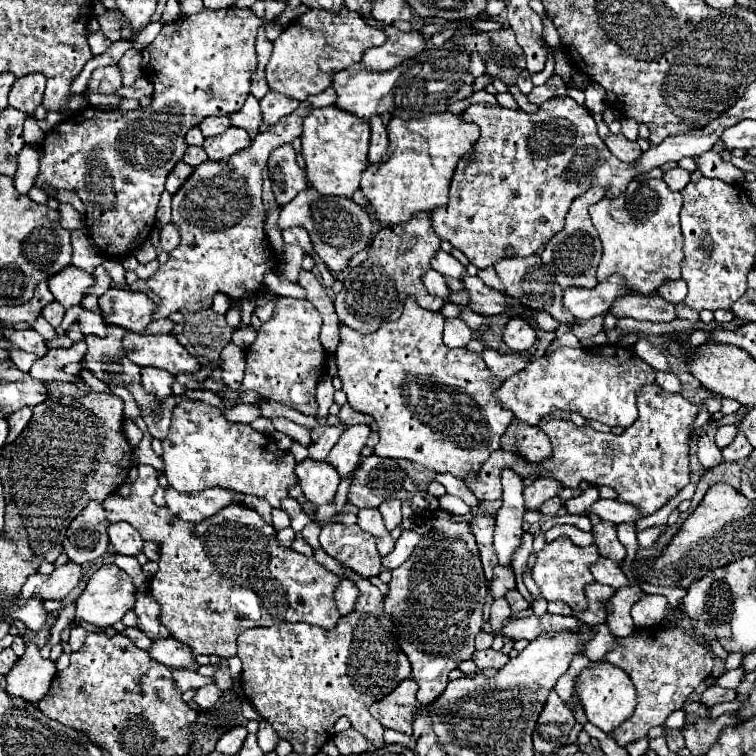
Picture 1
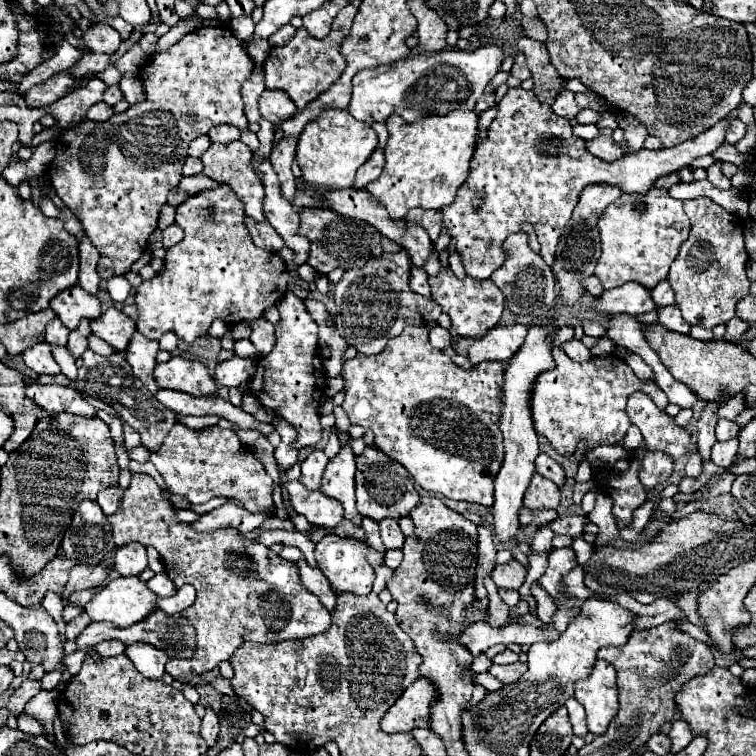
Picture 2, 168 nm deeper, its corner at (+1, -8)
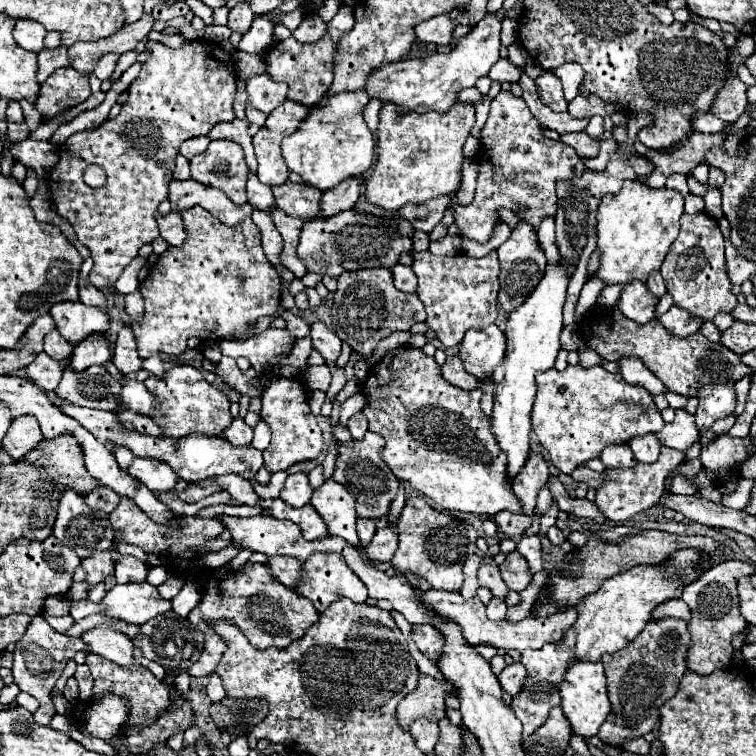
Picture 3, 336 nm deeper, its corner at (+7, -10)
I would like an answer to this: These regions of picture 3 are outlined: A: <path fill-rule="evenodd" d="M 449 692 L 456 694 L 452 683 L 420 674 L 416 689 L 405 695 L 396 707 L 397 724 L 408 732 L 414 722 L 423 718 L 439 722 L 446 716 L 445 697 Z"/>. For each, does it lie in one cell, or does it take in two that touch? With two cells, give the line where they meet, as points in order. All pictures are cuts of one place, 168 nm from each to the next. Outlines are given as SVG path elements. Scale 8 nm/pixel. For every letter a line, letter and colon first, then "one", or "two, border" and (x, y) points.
A: one

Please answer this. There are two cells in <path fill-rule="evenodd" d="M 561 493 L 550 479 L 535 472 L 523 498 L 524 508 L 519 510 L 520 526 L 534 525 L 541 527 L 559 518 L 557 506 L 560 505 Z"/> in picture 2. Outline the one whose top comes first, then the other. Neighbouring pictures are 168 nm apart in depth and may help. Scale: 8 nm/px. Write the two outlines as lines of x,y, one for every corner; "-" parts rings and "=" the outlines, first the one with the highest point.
535,472
523,498
523,506
532,510
553,509
560,505
561,493
550,479
=
522,508
519,510
518,521
520,526
534,525
541,527
546,523
553,522
554,519
559,518
559,513
553,509
532,510

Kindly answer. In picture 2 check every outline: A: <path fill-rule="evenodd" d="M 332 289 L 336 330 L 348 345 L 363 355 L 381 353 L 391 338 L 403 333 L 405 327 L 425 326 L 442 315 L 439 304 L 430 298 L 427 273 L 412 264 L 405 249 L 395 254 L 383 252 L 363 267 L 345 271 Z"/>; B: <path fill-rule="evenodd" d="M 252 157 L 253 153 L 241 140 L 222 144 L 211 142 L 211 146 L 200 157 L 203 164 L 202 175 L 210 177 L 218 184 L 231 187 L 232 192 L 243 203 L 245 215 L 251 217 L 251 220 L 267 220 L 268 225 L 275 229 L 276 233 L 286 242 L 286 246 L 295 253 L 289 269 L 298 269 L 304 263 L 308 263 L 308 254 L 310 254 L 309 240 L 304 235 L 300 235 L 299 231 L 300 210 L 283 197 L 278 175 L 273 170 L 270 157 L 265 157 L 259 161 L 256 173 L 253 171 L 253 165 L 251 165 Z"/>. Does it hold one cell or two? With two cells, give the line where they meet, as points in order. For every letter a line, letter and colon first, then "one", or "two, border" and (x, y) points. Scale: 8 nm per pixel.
A: two, border (412, 264), (408, 276), (409, 287), (420, 295), (429, 298)
B: two, border (256, 173), (255, 175), (263, 188), (262, 205), (266, 219)

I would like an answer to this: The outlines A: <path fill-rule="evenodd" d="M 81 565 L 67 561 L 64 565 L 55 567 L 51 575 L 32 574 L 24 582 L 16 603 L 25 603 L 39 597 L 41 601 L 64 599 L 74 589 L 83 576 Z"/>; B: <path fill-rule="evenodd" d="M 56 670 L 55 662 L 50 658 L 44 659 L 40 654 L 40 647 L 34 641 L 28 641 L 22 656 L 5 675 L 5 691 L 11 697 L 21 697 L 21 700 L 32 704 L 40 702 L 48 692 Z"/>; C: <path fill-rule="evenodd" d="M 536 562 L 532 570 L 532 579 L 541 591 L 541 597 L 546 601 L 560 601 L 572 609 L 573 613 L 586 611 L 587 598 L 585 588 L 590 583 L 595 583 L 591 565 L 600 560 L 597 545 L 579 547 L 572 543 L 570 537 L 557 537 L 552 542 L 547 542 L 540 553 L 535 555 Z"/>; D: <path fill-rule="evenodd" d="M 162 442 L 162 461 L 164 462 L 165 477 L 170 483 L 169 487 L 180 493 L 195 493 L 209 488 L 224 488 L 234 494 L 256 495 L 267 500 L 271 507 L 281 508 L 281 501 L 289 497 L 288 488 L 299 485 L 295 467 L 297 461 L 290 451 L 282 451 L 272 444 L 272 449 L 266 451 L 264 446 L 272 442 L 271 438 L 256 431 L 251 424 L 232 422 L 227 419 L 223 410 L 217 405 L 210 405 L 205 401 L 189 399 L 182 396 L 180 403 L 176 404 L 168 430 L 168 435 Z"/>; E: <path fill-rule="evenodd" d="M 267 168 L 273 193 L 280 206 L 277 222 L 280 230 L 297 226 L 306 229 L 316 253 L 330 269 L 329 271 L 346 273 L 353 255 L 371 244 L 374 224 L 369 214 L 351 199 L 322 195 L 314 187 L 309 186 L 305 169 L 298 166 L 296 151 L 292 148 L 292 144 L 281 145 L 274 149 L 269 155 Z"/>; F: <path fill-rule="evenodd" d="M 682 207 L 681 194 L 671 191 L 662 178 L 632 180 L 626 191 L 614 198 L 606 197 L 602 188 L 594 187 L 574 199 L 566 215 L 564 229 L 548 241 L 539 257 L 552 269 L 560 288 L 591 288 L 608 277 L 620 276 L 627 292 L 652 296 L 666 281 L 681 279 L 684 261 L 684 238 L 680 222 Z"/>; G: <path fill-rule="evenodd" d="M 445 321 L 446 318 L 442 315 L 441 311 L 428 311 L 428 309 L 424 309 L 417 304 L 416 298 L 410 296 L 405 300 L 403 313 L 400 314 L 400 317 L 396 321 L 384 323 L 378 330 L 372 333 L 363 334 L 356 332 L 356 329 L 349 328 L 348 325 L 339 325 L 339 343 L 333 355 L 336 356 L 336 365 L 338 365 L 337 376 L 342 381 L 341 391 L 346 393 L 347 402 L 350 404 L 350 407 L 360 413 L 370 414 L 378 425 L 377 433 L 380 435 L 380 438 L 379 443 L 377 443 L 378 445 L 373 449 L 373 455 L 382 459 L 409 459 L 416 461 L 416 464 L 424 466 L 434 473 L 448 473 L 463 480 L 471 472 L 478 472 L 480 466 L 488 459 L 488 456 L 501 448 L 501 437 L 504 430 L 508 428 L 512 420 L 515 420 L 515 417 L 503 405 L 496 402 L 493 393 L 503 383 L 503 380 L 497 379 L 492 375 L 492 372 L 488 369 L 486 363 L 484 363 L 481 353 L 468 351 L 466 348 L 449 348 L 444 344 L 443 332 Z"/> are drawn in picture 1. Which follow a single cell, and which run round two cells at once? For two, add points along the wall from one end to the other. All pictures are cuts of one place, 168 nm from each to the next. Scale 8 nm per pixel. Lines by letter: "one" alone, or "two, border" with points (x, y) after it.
A: one
B: one
C: one
D: one
E: two, border (309, 186), (294, 198), (280, 206)
F: two, border (605, 196), (588, 208), (591, 223), (601, 244), (601, 255), (596, 270), (598, 281)
G: one

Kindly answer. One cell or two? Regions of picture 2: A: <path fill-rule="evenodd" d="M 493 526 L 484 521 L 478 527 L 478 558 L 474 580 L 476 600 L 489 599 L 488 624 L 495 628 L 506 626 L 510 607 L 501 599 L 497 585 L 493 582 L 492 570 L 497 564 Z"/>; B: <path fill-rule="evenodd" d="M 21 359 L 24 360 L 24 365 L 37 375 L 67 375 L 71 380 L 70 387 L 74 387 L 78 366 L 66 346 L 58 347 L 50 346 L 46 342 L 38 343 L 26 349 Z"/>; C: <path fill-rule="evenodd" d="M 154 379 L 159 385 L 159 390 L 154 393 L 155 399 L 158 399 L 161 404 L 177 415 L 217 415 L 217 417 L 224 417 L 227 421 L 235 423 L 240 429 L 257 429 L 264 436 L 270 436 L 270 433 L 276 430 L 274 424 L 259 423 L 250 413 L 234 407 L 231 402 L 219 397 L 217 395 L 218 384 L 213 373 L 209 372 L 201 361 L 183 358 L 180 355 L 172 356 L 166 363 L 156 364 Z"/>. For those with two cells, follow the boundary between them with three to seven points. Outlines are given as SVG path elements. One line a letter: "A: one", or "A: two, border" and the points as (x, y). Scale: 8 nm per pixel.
A: two, border (491, 572), (488, 571), (482, 579), (487, 597)
B: two, border (51, 346), (52, 357), (60, 366), (62, 373)
C: two, border (159, 388), (169, 388), (195, 396), (217, 397)

